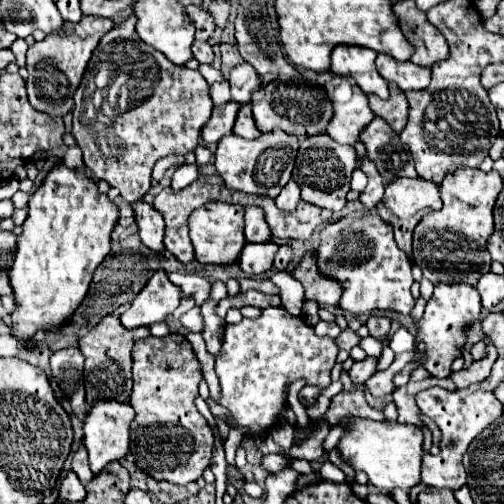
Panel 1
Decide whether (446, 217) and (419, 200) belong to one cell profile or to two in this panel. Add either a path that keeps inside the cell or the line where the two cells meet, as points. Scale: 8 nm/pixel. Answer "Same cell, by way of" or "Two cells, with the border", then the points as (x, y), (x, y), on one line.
Two cells, with the border (410, 257), (412, 256), (413, 232), (416, 225), (428, 213), (440, 210), (443, 207), (439, 186)

